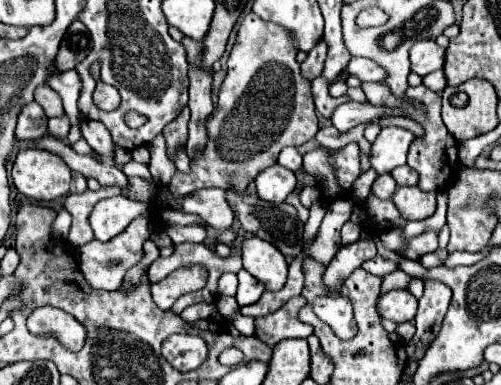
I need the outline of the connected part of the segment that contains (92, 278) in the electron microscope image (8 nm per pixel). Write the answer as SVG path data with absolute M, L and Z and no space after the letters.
M138 217L136 221L132 221L132 225L128 225L128 229L124 233L120 233L120 237L114 237L106 243L93 239L88 245L78 247L76 259L80 259L80 269L82 269L84 277L88 279L88 283L94 289L104 289L106 291L118 289L126 275L126 271L130 267L134 267L138 261L142 261L142 257L144 257L142 243L150 237L150 233L152 233L152 227L150 227L148 219Z

